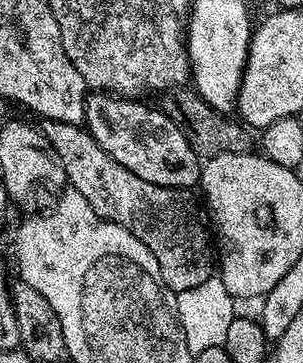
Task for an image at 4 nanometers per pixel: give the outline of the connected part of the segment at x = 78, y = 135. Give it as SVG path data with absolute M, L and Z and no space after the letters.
M47 120L42 123L41 129L50 149L59 159L59 163L63 165L63 173L70 189L81 192L81 196L85 196L85 200L89 200L89 204L93 208L93 212L97 212L97 216L121 224L121 228L125 228L130 234L137 236L137 240L141 240L141 244L145 244L149 248L149 252L153 252L153 256L161 268L163 285L168 291L179 294L185 292L186 289L195 288L211 278L217 266L216 259L211 259L212 235L209 230L209 235L207 235L207 230L203 227L198 212L195 211L195 202L190 198L191 194L186 189L158 187L157 184L141 180L140 176L129 172L129 168L125 168L125 164L117 164L117 160L113 160L113 156L109 156L109 152L105 152L105 148L101 148L101 144L97 144L97 140L82 125L74 126L68 122Z

